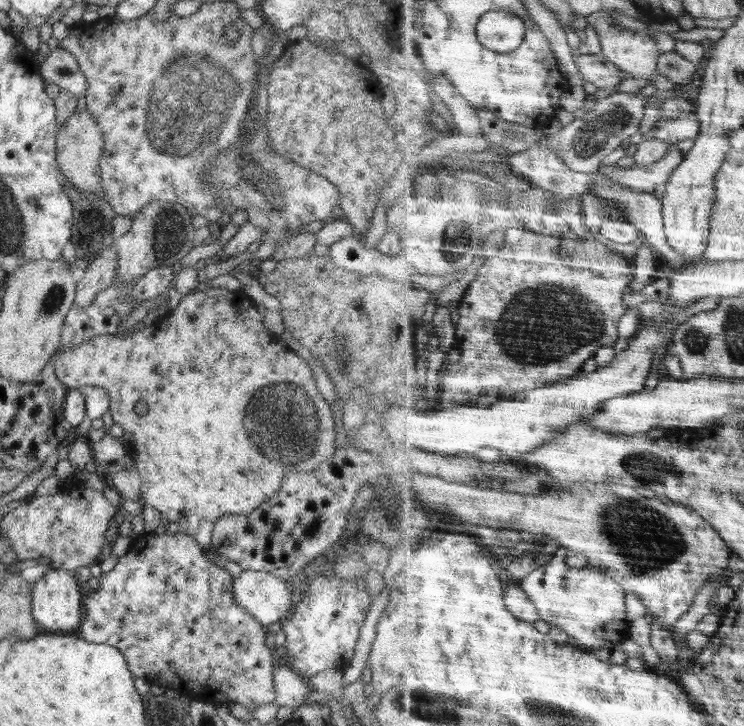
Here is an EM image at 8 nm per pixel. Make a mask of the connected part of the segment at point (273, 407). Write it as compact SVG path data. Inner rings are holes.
M212 286L204 291L191 291L184 295L174 310L157 318L157 322L144 330L136 330L126 337L117 335L102 335L90 338L80 345L66 347L56 357L54 362L57 379L69 389L80 386L97 386L108 391L110 397L110 414L113 422L119 424L124 432L132 433L134 442L129 443L131 455L136 457L134 466L142 478L142 505L156 508L162 512L169 522L176 522L182 533L189 534L202 547L211 544L211 534L215 528L216 520L224 515L248 514L257 509L264 501L272 498L283 483L282 478L291 470L308 471L318 466L319 462L330 460L335 452L334 416L327 401L316 388L316 379L308 366L308 362L296 355L288 347L282 346L277 336L271 334L264 325L264 314L256 309L255 302L250 299L242 289L229 291L226 288ZM138 402L146 402L148 410L146 415L138 415L134 406Z

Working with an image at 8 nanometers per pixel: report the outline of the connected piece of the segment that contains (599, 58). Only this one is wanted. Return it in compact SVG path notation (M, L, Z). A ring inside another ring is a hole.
M603 52L595 55L578 54L577 61L586 82L591 82L598 88L619 86L631 77L627 70L612 62Z

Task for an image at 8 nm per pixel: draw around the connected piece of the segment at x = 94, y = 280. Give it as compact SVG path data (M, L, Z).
M115 246L104 250L100 256L90 263L84 277L75 286L75 304L78 308L86 308L94 302L96 294L106 290L117 277L117 257Z

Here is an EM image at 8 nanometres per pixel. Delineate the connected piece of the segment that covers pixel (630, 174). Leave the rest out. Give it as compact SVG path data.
M674 145L666 157L650 166L635 166L626 169L612 164L602 166L601 170L612 177L612 180L622 183L630 189L656 193L657 189L663 188L671 181L671 174L686 160L686 156L687 154L684 154L678 145Z

